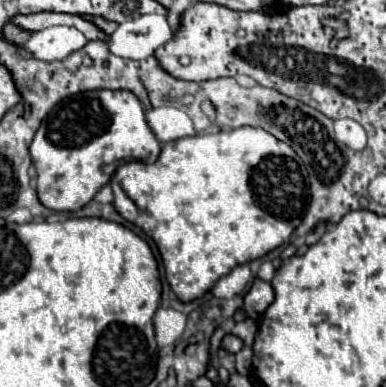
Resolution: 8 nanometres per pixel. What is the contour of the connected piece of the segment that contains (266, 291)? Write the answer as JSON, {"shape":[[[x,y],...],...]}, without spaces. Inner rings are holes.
{"shape":[[[255,278],[251,290],[245,296],[245,312],[247,312],[247,316],[253,318],[253,320],[259,320],[265,314],[265,310],[269,308],[269,304],[273,302],[273,298],[275,298],[273,286],[269,282],[263,282],[263,280]]]}

